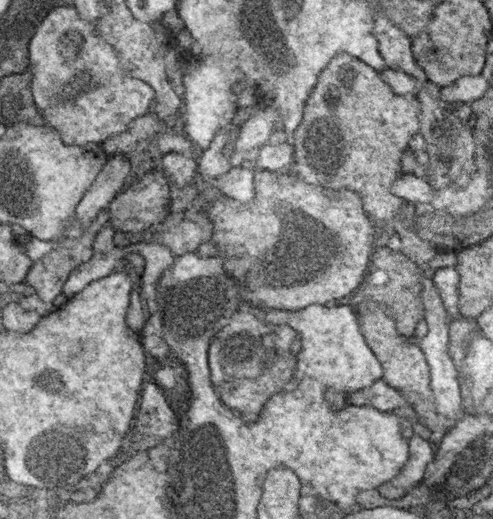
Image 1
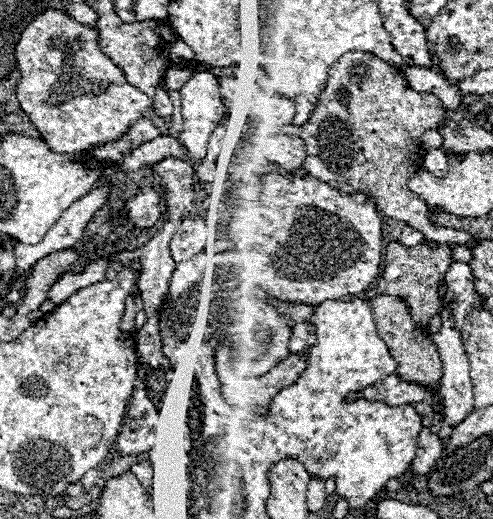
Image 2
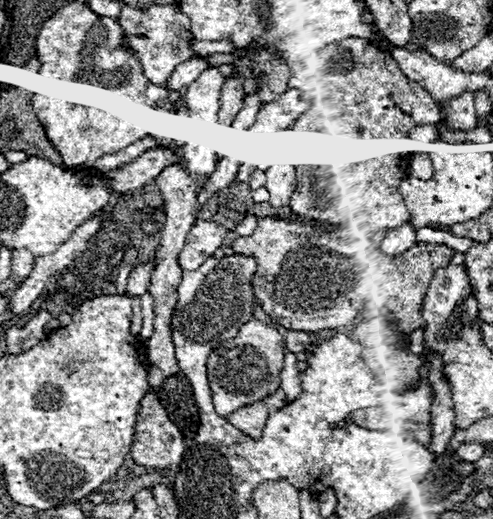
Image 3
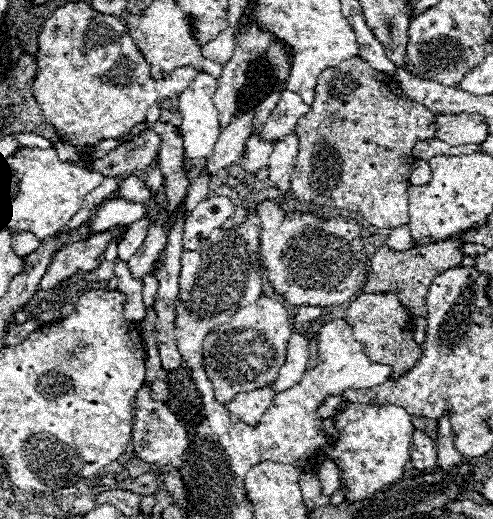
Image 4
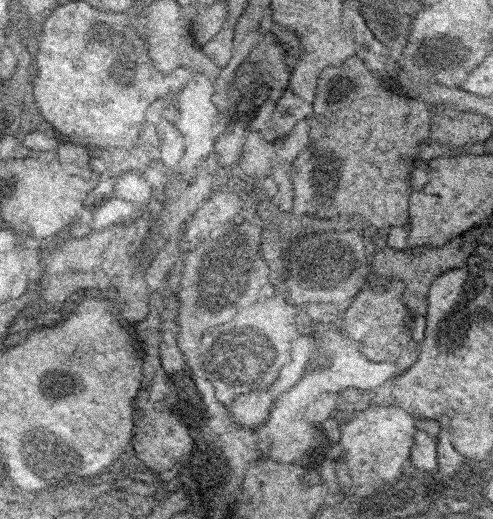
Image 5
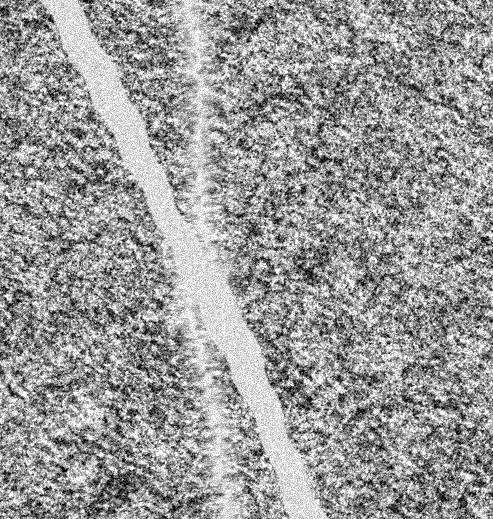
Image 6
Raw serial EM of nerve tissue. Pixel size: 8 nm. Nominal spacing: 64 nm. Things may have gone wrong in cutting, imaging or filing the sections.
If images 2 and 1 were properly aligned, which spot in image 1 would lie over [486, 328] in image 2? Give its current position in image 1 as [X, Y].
[472, 334]

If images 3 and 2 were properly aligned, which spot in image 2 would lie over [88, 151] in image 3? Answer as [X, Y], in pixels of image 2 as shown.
[76, 137]

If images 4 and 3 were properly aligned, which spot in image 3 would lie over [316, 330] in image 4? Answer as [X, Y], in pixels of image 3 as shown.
[316, 353]

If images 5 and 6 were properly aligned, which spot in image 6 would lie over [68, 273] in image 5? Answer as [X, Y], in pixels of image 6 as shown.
[56, 285]

